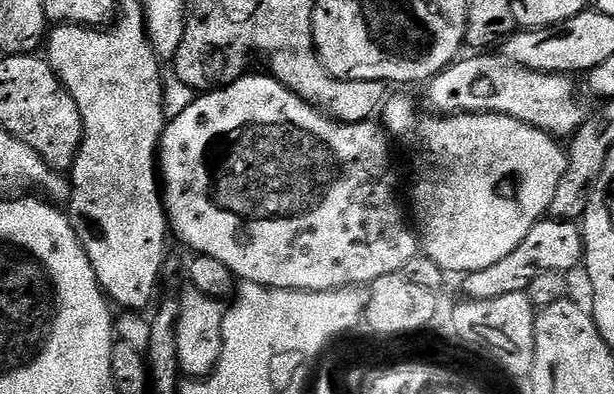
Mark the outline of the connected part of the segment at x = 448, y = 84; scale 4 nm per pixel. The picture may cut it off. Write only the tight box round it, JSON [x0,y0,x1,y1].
[425,52,588,140]

